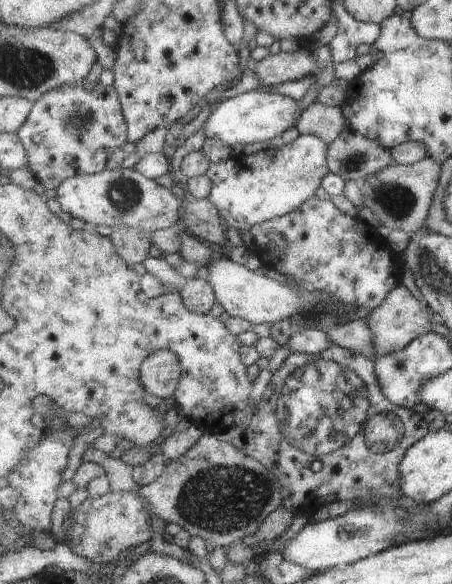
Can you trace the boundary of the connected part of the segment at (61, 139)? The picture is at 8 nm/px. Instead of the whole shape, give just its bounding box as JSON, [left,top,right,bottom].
[18,80,129,193]

